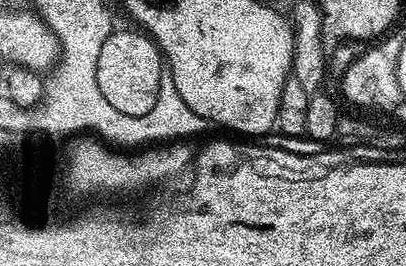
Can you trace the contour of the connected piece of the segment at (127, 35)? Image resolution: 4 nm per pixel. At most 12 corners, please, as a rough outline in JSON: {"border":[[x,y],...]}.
{"border":[[111,30],[96,61],[104,101],[149,115],[164,56],[141,30]]}

